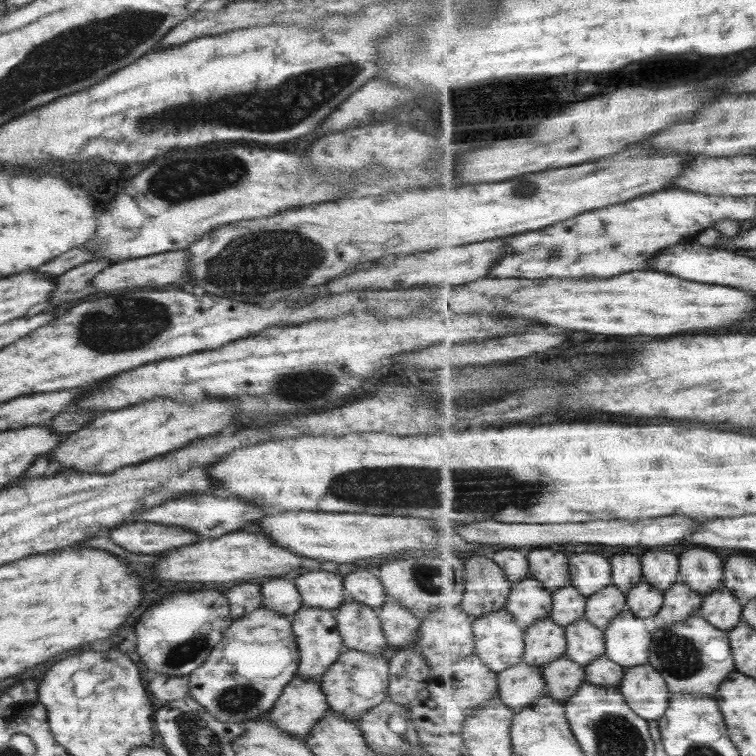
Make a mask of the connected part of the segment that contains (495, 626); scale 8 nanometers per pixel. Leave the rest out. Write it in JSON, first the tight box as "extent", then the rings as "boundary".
{"extent":[475,608,527,673],"boundary":[[[508,608],[476,618],[475,635],[476,653],[497,673],[525,660],[527,631]]]}

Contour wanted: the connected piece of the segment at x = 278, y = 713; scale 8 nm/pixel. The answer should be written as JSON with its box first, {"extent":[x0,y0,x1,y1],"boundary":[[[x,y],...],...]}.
{"extent":[269,674,328,741],"boundary":[[[296,674],[284,687],[269,711],[269,717],[272,724],[305,741],[328,710],[320,680],[306,680]]]}

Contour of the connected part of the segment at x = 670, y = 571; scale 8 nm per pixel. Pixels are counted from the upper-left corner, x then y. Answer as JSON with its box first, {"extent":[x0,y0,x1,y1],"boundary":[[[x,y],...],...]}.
{"extent":[642,550,681,591],"boundary":[[[650,550],[642,556],[645,580],[668,591],[681,580],[681,556],[664,550]]]}

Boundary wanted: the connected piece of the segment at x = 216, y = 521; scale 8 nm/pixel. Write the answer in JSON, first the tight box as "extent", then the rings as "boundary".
{"extent":[136,496,267,538],"boundary":[[[186,496],[178,498],[166,504],[160,504],[152,510],[146,510],[136,520],[148,520],[158,524],[170,524],[170,526],[184,526],[189,531],[198,532],[200,538],[218,538],[228,532],[250,530],[257,520],[264,518],[267,514],[262,507],[254,506],[244,500],[230,500],[230,498],[216,498],[216,496]]]}

